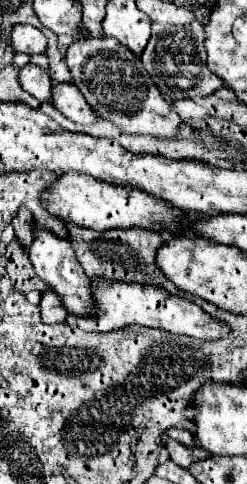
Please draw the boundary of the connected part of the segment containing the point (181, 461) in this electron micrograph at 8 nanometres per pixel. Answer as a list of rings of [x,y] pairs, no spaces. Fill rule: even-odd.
[[[167,438],[167,442],[165,442],[165,450],[169,452],[169,458],[171,458],[175,464],[183,466],[183,468],[189,468],[191,462],[199,462],[199,460],[211,456],[211,454],[207,454],[207,450],[203,450],[203,448],[187,448],[187,446],[183,446],[181,442],[171,440],[171,438]]]

